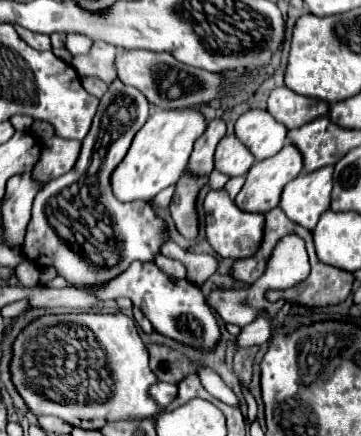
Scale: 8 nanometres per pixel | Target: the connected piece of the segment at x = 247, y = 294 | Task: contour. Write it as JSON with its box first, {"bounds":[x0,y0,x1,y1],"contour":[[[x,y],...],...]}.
{"bounds":[208,277,284,327],"contour":[[[262,277],[252,283],[246,289],[238,289],[238,291],[214,291],[208,297],[208,303],[212,305],[212,309],[218,311],[220,317],[224,317],[226,323],[236,323],[238,327],[244,327],[248,323],[252,323],[256,319],[256,315],[260,313],[268,313],[270,319],[284,307],[284,299],[270,303],[266,299],[266,291],[268,287],[264,287]]]}

